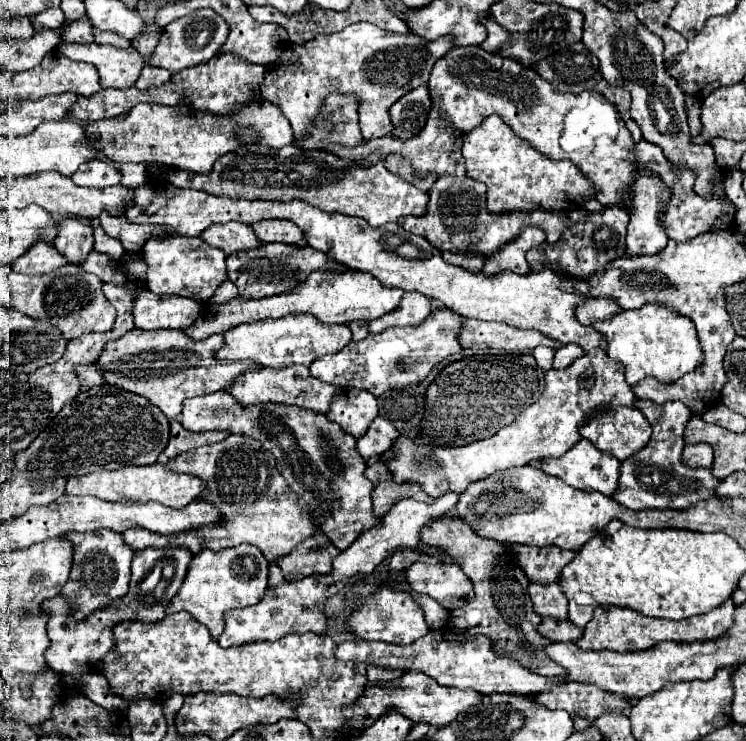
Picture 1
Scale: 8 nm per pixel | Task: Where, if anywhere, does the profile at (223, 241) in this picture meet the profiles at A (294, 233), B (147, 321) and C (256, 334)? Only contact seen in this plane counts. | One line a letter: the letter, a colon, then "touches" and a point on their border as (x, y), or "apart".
A: touches (255, 234)
B: apart
C: apart

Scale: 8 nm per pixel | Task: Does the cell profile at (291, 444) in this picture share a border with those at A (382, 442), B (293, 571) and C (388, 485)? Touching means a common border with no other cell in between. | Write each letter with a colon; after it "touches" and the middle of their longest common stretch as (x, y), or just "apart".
A: touches (359, 452)
B: touches (329, 539)
C: touches (371, 491)

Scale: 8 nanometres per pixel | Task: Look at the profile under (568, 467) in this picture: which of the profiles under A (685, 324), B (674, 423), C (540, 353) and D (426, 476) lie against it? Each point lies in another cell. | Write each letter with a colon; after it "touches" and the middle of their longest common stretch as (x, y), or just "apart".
A: apart
B: touches (617, 479)
C: apart
D: touches (562, 453)

